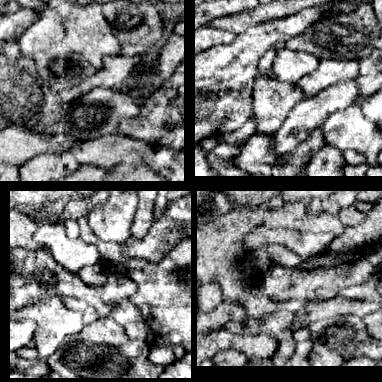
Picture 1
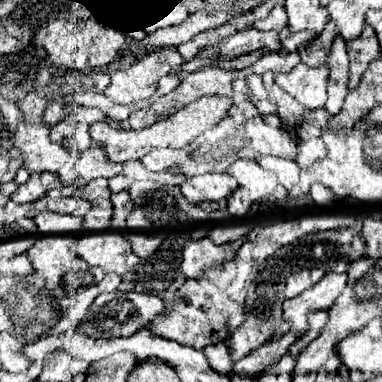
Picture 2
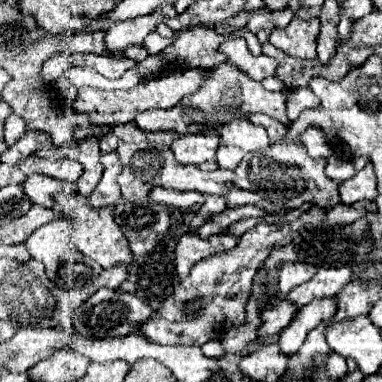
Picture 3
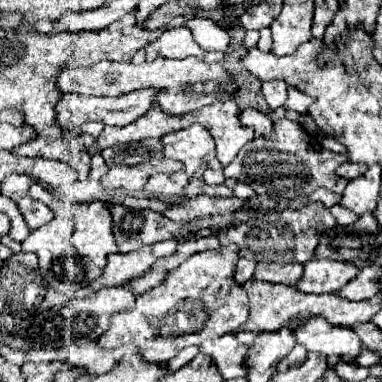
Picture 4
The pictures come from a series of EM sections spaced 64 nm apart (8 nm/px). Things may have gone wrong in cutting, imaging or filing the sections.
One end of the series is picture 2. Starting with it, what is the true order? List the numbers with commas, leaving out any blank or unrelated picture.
2, 3, 1, 4

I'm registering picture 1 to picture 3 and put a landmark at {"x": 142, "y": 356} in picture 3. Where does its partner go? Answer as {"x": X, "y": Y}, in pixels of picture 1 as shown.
{"x": 135, "y": 155}

